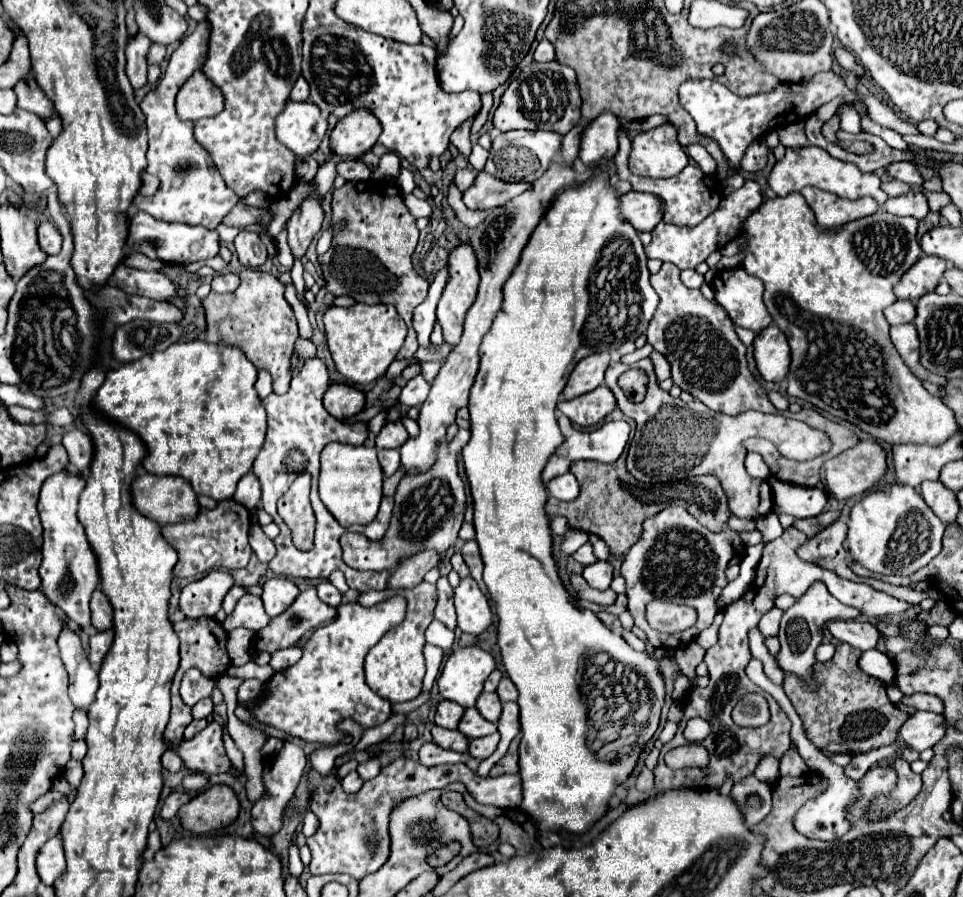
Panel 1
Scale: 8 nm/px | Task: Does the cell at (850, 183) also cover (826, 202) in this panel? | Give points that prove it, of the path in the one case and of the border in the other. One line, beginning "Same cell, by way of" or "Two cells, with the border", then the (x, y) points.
Two cells, with the border (816, 188), (823, 189), (824, 191), (839, 195), (841, 198), (851, 200), (856, 200), (860, 197), (870, 196), (878, 202), (878, 205), (880, 207)

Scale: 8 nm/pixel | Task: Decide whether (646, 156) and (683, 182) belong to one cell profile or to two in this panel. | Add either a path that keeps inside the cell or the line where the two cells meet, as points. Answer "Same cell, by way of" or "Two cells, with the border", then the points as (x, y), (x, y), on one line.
Two cells, with the border (632, 137), (628, 167), (634, 175), (654, 179), (669, 179), (681, 173), (684, 167), (689, 165), (690, 161)

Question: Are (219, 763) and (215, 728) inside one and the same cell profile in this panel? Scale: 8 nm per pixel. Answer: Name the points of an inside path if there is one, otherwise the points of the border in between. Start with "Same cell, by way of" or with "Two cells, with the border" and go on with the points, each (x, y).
Same cell, by way of (204, 748), (209, 729)

